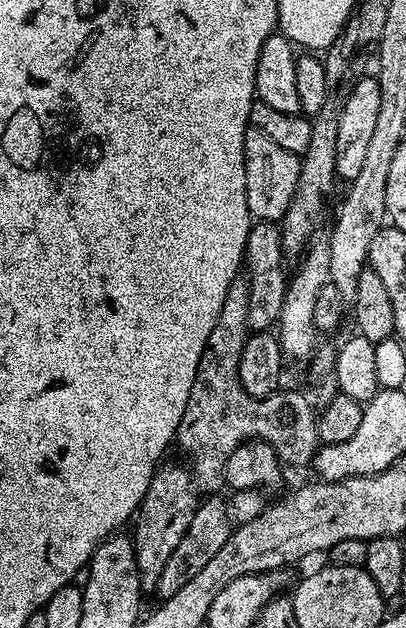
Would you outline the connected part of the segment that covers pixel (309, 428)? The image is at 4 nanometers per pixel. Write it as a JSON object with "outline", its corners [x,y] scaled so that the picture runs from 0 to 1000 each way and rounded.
{"outline":[[[584,443],[567,462],[557,462],[557,481],[547,481],[547,494],[537,494],[537,513],[527,513],[527,525],[517,525],[517,538],[507,538],[507,557],[498,557],[498,570],[488,576],[488,589],[478,596],[478,615],[468,615],[468,634],[458,634],[458,653],[448,659],[448,672],[433,686],[431,712],[443,712],[463,725],[473,763],[490,782],[502,787],[532,787],[552,771],[557,729],[576,723],[586,709],[613,701],[655,704],[680,720],[692,740],[719,745],[749,745],[771,737],[783,718],[788,699],[778,683],[781,651],[739,624],[692,621],[638,637],[606,621],[596,621],[596,608],[586,602],[586,576],[596,570],[596,551],[606,551],[616,524],[616,468],[611,447]]]}

